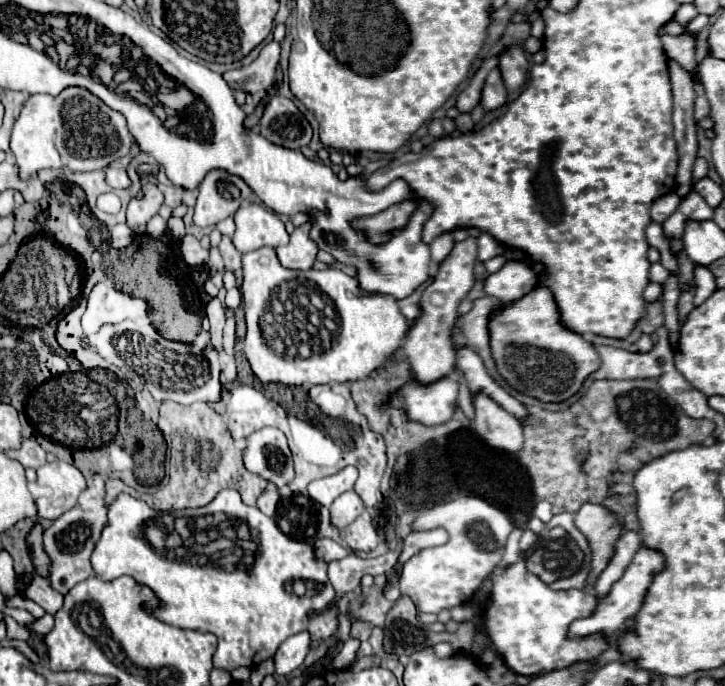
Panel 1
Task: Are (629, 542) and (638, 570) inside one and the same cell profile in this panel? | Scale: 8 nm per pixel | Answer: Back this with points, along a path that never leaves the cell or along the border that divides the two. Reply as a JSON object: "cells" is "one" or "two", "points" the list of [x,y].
{"cells":"two","points":[[598,601],[607,597],[613,584],[623,577],[625,570],[631,564],[631,560],[633,560],[635,554],[643,545]]}

